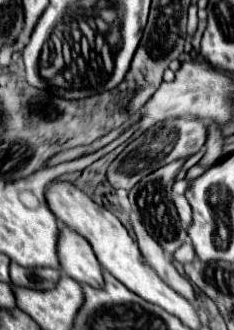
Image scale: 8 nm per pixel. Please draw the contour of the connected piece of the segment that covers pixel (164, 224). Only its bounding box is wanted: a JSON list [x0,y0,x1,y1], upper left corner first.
[128,159,188,255]

